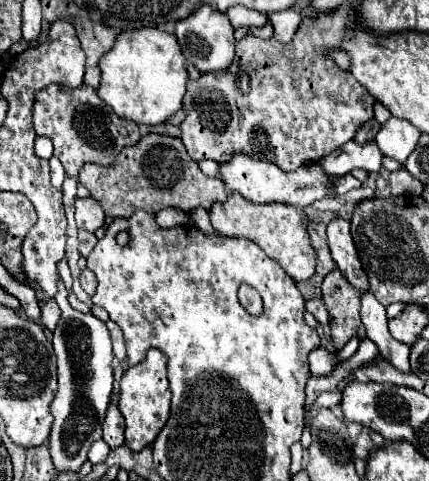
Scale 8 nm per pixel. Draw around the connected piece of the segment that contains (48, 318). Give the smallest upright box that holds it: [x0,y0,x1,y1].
[41,301,61,329]

